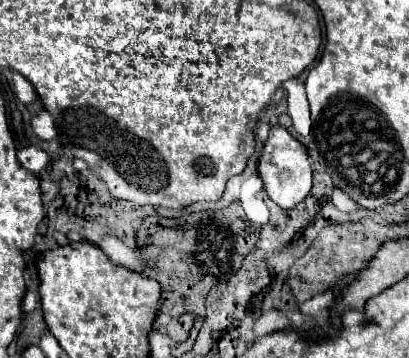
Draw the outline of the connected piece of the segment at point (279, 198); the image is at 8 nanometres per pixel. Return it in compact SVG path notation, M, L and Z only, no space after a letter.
M284 127L270 129L270 137L268 137L264 151L260 155L258 173L264 181L264 191L282 209L292 209L298 203L302 203L312 187L312 167L308 161L306 147L302 143L298 143Z

